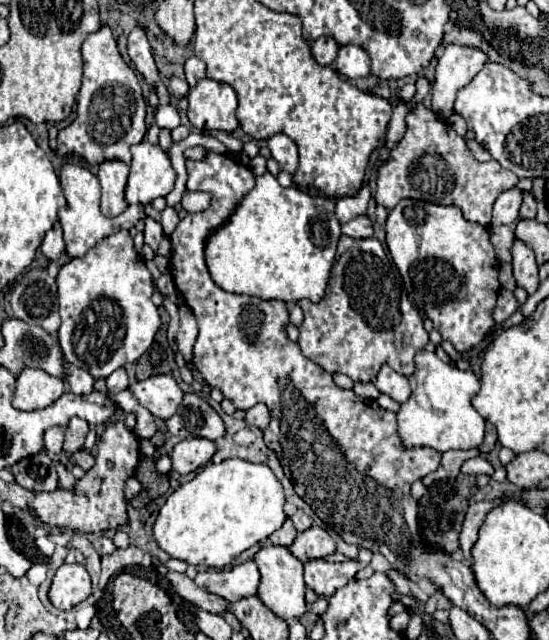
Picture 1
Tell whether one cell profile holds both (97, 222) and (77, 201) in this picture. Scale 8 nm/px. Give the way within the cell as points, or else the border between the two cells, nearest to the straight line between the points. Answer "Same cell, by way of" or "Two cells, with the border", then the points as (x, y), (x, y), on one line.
Same cell, by way of (84, 214)

